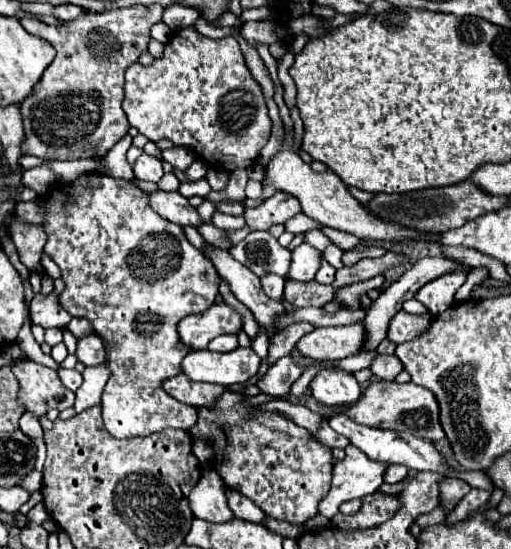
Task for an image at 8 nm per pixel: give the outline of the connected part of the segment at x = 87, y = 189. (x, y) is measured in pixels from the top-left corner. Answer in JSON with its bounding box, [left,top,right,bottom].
[44,173,220,437]

